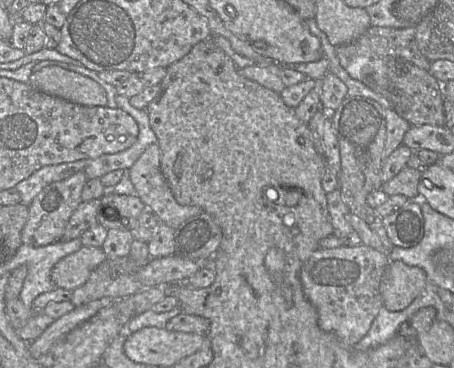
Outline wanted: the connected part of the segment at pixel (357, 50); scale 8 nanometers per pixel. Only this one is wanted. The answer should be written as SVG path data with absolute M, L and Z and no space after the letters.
M371 26L357 40L336 48L336 55L341 66L351 78L362 81L373 91L391 98L393 90L393 66L396 59L403 58L426 71L430 70L431 62L421 53L416 43L415 27L390 28Z

